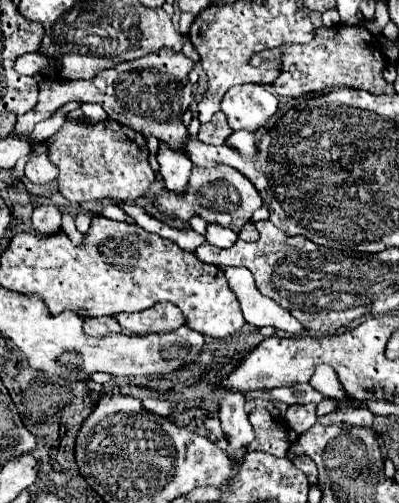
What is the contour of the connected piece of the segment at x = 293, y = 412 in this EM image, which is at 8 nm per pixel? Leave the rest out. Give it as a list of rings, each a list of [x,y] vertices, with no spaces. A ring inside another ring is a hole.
[[[295,405],[295,407],[289,407],[287,423],[289,423],[289,427],[293,427],[297,433],[307,431],[315,421],[317,421],[315,405],[303,405],[303,407]]]

